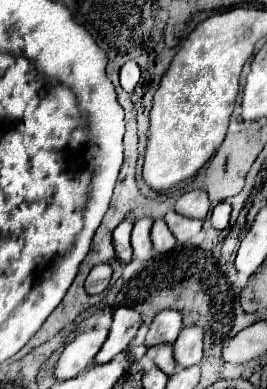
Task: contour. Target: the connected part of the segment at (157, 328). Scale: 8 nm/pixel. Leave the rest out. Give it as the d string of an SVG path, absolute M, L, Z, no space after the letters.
M162 311L156 315L156 319L150 325L150 331L146 335L146 347L162 345L162 343L174 343L178 333L182 329L182 315L178 311Z

